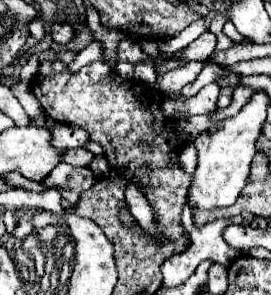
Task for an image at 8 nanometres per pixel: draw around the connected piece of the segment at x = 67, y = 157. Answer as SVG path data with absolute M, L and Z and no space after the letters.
M83 147L66 150L63 156L63 162L73 166L87 167L92 161L91 152L88 152Z

